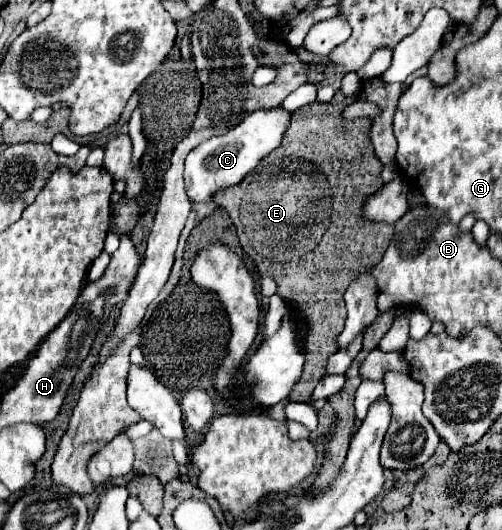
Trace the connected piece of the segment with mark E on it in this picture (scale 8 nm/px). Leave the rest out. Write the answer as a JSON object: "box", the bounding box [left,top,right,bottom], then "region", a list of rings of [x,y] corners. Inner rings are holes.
{"box":[215,91,393,403],"region":[[[337,91],[331,103],[315,101],[297,109],[291,117],[291,127],[285,133],[283,143],[271,155],[267,155],[253,169],[253,173],[245,177],[243,183],[215,195],[215,203],[227,209],[233,219],[243,251],[255,261],[261,275],[269,275],[277,281],[277,293],[289,301],[295,317],[305,327],[307,361],[301,381],[289,395],[291,401],[305,403],[311,397],[315,385],[325,377],[327,359],[339,351],[337,337],[341,335],[347,319],[343,293],[357,275],[373,269],[379,263],[383,251],[393,239],[393,225],[383,227],[381,223],[363,223],[365,199],[375,195],[375,191],[379,191],[379,187],[385,183],[381,181],[383,165],[379,163],[369,139],[371,119],[341,119],[343,109],[351,103],[355,103],[355,97],[345,97],[341,91]]]}

